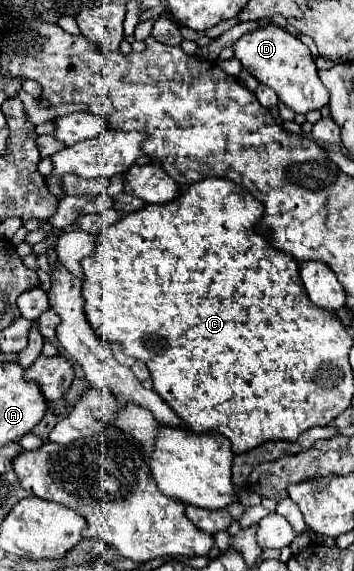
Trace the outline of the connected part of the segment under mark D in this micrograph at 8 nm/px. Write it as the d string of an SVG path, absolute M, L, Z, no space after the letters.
M268 23L266 27L242 35L234 43L234 53L242 67L246 67L260 83L272 87L278 99L292 111L304 115L312 109L322 109L328 103L328 91L318 79L318 69L310 55L310 49L280 25Z

